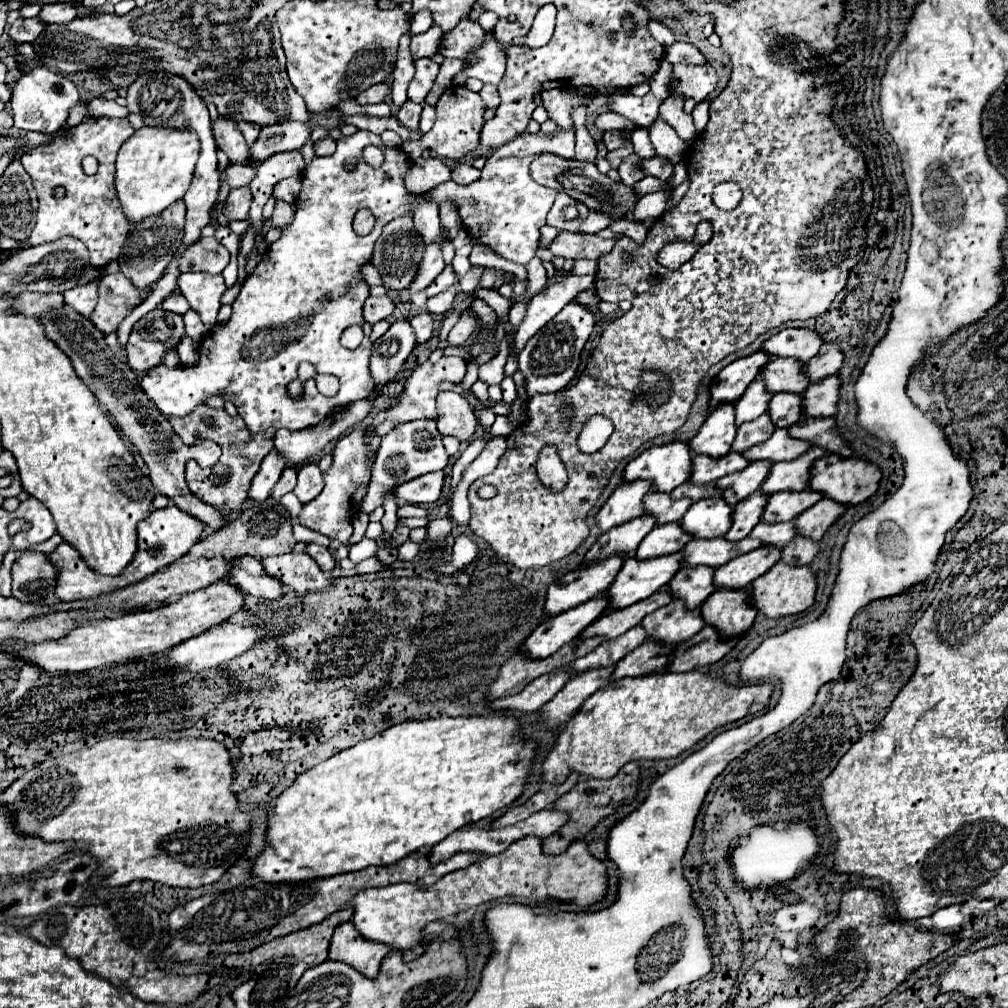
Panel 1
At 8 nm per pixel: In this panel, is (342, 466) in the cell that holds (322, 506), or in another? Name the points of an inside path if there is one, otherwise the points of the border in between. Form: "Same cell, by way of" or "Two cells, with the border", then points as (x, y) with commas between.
Same cell, by way of (335, 488)

